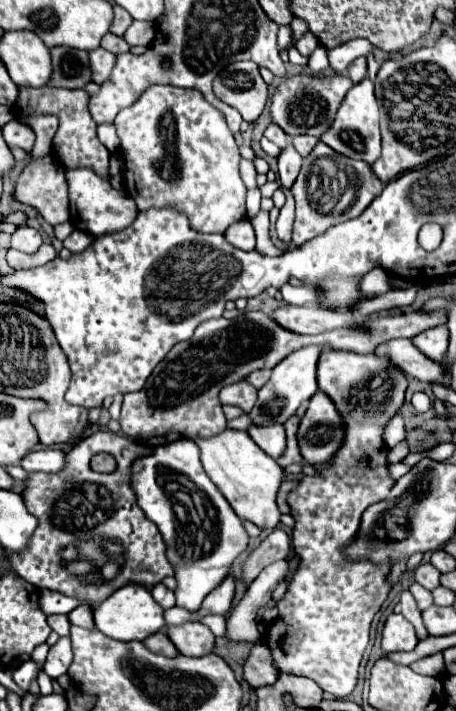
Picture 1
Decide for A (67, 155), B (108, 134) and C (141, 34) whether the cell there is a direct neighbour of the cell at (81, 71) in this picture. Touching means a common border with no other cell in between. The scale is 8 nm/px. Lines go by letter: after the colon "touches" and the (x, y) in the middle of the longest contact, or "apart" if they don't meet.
A: touches (64, 87)
B: apart
C: apart

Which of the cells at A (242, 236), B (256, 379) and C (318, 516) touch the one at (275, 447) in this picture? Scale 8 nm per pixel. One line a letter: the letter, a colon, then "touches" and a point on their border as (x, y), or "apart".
A: apart
B: apart
C: apart

